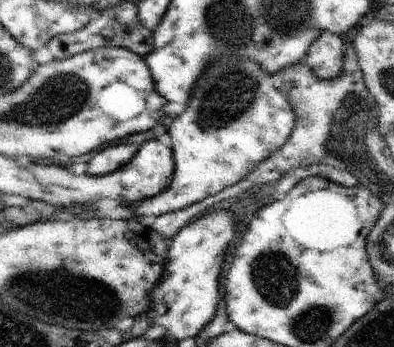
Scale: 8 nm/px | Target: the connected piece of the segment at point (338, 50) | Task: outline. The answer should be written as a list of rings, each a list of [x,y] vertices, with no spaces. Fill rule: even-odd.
[[[325,31],[310,46],[305,62],[318,79],[331,80],[343,72],[346,39]]]

